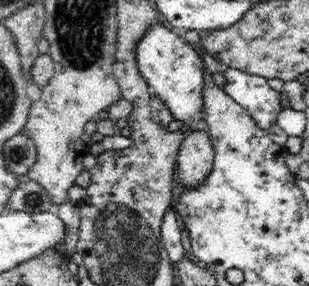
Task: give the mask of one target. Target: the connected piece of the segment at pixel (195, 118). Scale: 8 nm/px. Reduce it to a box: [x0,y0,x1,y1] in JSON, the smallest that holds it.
[136,23,206,131]

